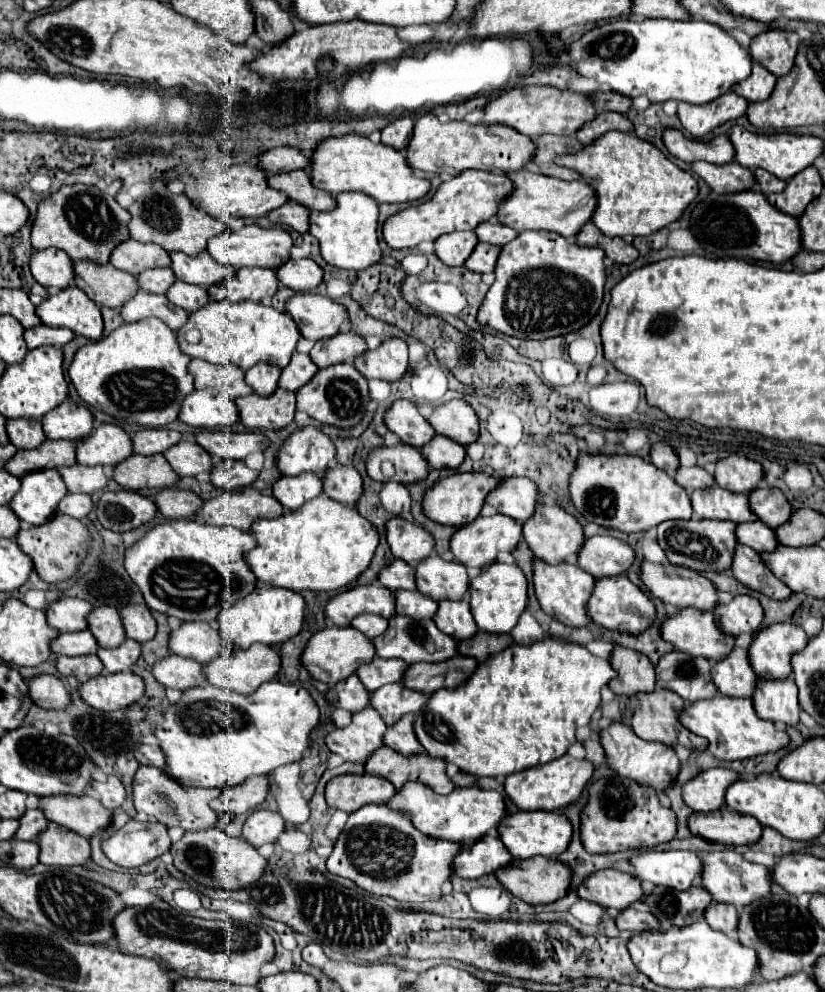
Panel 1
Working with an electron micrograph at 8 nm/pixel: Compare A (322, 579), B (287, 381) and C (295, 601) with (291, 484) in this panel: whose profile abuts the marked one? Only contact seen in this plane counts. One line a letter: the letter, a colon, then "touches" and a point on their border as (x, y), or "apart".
A: touches (303, 503)
B: apart
C: apart

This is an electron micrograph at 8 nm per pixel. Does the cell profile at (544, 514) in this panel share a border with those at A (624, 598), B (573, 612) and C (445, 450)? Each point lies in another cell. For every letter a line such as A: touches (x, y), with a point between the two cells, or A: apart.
A: apart
B: touches (554, 564)
C: apart

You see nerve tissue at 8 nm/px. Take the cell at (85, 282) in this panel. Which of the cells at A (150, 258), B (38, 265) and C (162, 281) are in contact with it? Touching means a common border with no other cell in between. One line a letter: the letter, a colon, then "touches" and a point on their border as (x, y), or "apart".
A: touches (121, 269)
B: touches (73, 272)
C: touches (137, 283)

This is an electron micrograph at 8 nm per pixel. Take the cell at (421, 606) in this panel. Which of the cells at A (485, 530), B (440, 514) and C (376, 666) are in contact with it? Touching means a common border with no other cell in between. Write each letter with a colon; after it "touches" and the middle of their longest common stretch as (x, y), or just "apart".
A: apart
B: apart
C: apart

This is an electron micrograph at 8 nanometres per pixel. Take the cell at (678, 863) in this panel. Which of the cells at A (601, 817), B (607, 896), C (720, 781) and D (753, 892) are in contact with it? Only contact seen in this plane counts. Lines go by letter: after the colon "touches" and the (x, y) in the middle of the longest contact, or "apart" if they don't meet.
A: touches (644, 849)
B: touches (640, 884)
C: apart
D: touches (701, 866)

